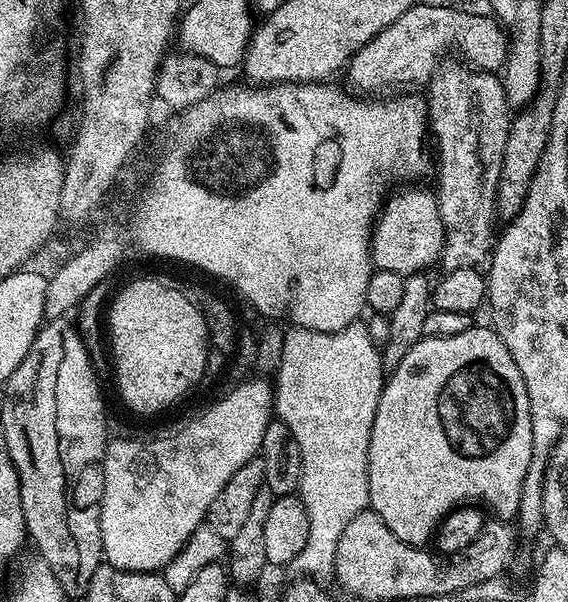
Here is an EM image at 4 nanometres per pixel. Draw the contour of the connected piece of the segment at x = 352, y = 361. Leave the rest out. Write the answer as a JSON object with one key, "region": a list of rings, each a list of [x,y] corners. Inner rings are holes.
{"region":[[[357,320],[341,331],[333,331],[332,333],[291,327],[286,330],[284,335],[284,350],[281,351],[281,361],[277,366],[277,372],[279,374],[273,377],[274,412],[277,414],[278,420],[283,421],[285,427],[289,427],[289,431],[293,431],[293,439],[297,439],[297,447],[301,451],[301,479],[299,480],[297,496],[309,515],[309,531],[305,539],[305,547],[301,551],[301,555],[297,555],[297,559],[293,562],[293,569],[299,572],[296,574],[307,579],[320,579],[319,577],[327,576],[330,578],[335,572],[335,552],[337,551],[337,543],[341,539],[341,531],[345,531],[345,526],[349,523],[349,519],[353,519],[353,515],[362,513],[369,505],[369,443],[373,431],[373,419],[377,415],[377,403],[381,399],[385,384],[381,349],[380,346],[373,343],[373,339],[369,339],[369,331],[362,320]]]}

